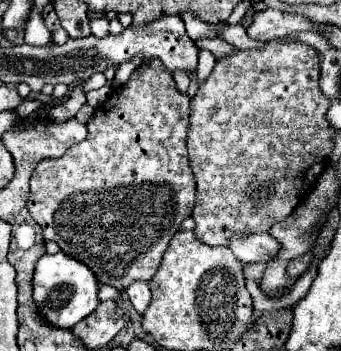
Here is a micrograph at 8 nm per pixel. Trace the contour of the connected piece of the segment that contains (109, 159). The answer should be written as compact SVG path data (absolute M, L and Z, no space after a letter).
M156 63L148 71L132 73L130 81L116 89L88 123L88 137L70 147L58 159L44 159L30 179L28 211L42 227L46 241L56 241L60 249L88 265L100 283L124 291L136 279L152 279L162 263L170 239L194 207L196 181L188 163L188 95L178 93L174 79L168 79Z

